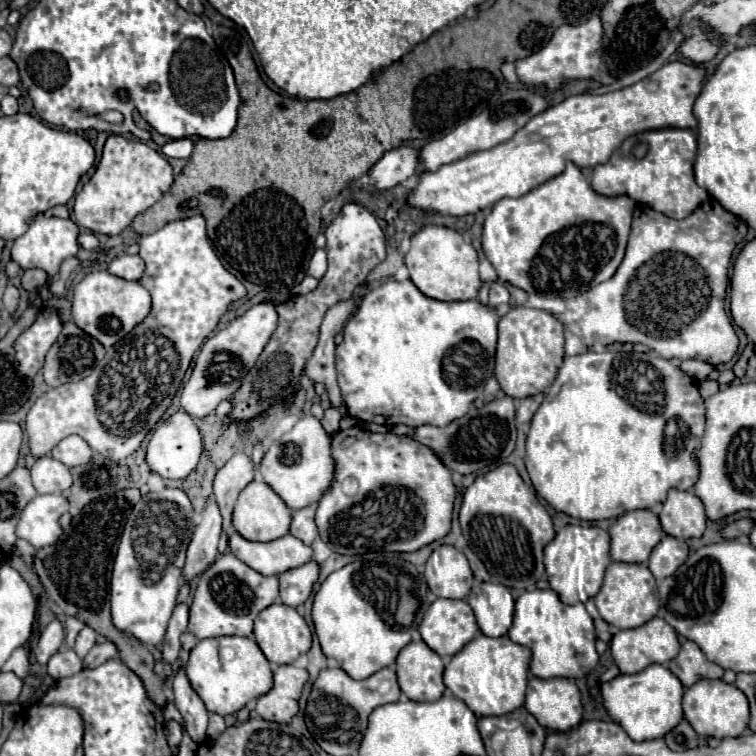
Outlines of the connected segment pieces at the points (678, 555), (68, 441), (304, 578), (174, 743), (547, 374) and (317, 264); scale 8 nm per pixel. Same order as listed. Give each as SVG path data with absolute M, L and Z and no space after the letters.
M664 536L658 546L652 550L648 568L652 570L654 578L660 582L668 578L668 574L674 574L676 568L688 558L688 544L684 540L678 540L674 536Z
M68 436L68 438L64 438L62 442L58 442L52 448L52 456L56 460L64 462L68 468L72 468L72 466L86 464L92 458L92 450L84 442L84 438L80 438L80 436Z
M310 560L304 566L286 570L280 574L280 598L286 606L300 606L304 604L314 588L314 582L318 580L320 566Z
M175 720L166 721L164 725L164 733L169 746L172 748L178 747L183 737L180 724Z
M516 306L498 322L496 380L510 398L526 398L544 392L564 360L564 326L552 314L536 308Z
M317 249L312 258L310 258L310 266L308 266L308 274L320 280L326 273L328 268L327 254L324 249Z

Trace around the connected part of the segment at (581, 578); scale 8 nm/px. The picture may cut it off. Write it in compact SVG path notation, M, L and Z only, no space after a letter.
M564 526L544 548L544 564L550 588L560 594L562 602L576 604L596 596L602 586L604 570L610 564L610 536L598 526Z

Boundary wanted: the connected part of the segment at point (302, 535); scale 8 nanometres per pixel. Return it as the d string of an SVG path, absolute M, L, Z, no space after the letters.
M314 504L302 510L296 510L292 514L292 524L290 524L290 534L308 546L318 538L318 528L314 524L314 512L316 512Z

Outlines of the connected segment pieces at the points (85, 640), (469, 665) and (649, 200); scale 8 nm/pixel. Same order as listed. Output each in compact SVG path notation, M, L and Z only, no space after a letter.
M84 626L84 628L80 630L80 634L78 634L78 638L76 638L74 650L76 650L76 654L78 654L80 658L84 658L84 656L92 650L94 644L96 644L96 632L94 632L92 628Z
M478 634L472 642L468 642L468 646L464 646L464 650L452 656L444 672L444 684L478 718L504 716L524 704L530 658L532 658L532 652L526 646L514 644L508 636L490 638L490 636Z
M690 128L646 130L628 136L614 150L608 162L598 164L592 172L592 188L604 196L628 194L632 200L652 206L670 218L686 218L700 202L708 200L708 192L694 182L692 164L696 158L696 132Z

